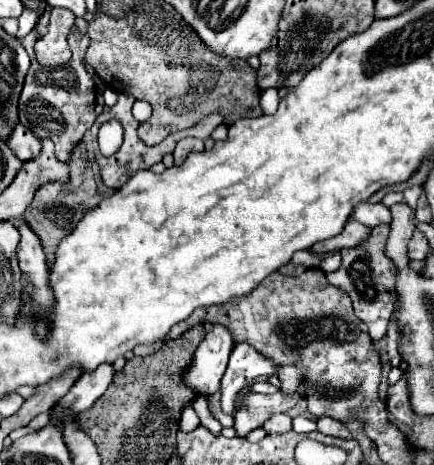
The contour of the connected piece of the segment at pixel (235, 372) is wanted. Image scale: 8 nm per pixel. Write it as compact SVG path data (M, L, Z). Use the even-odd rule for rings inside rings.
M234 344L228 368L224 372L224 378L220 382L222 388L222 410L226 414L232 414L236 394L248 386L258 376L270 376L276 374L278 366L274 362L260 356L252 346L248 344Z

